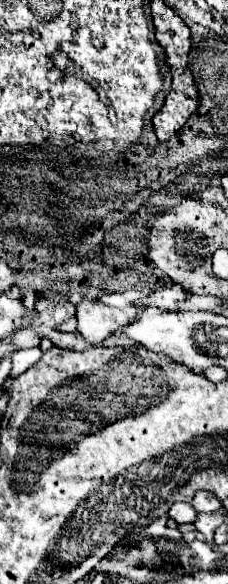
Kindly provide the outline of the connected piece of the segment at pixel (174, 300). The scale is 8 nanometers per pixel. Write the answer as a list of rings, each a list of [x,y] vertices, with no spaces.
[[[160,289],[160,291],[154,291],[150,293],[150,297],[144,299],[144,305],[146,307],[160,307],[160,309],[166,309],[166,311],[180,311],[180,303],[184,303],[188,299],[188,291],[184,289]]]

